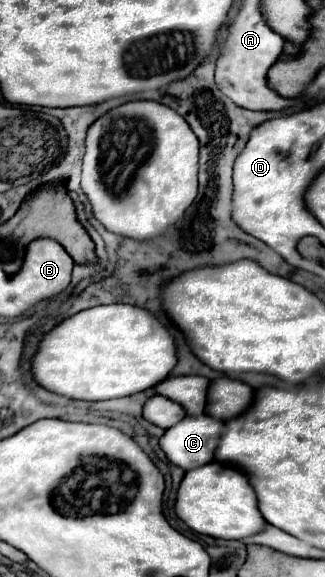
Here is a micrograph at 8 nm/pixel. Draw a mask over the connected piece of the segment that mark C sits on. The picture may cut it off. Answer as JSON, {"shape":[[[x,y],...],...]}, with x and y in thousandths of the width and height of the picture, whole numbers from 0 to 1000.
{"shape":[[[578,719],[572,730],[554,730],[498,754],[492,775],[535,806],[585,816],[658,799],[683,747],[689,733],[658,730],[646,719]]]}

